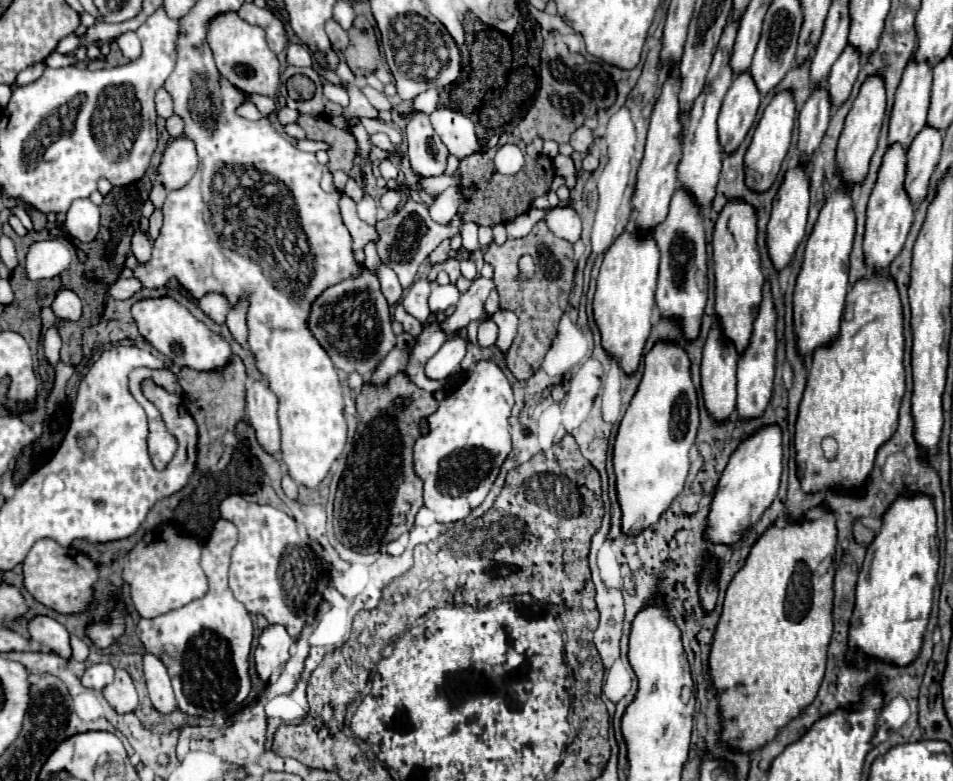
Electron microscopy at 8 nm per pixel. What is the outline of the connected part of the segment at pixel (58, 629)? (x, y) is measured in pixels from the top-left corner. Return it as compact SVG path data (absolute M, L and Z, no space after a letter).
M34 616L28 622L28 632L30 638L38 644L44 644L48 648L52 648L58 656L62 658L70 658L70 640L68 640L68 630L56 622L50 616Z

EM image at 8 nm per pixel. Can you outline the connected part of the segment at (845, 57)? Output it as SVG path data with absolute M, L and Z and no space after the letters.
M846 46L840 58L834 62L826 82L834 108L840 108L840 104L844 104L844 100L850 96L858 72L860 72L860 54L852 46Z

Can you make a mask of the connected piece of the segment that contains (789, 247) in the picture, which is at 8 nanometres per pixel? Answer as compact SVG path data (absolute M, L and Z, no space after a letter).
M796 166L794 170L786 172L786 178L772 202L772 214L766 230L766 246L768 246L768 256L774 264L776 270L784 270L792 258L794 252L804 238L804 228L806 228L806 216L808 216L808 204L810 204L810 194L808 194L808 174L806 166Z

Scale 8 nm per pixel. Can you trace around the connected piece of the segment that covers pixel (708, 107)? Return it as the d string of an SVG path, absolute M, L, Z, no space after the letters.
M730 20L724 28L724 34L720 38L718 50L714 54L706 86L702 94L694 100L690 120L684 126L684 140L682 140L682 160L678 164L678 182L688 188L688 192L696 192L696 200L700 200L700 208L708 210L712 206L712 200L716 196L716 184L718 184L718 174L722 166L722 148L718 142L718 130L716 130L716 118L722 106L722 100L732 84L732 70L730 70L730 52L734 46L738 24Z

